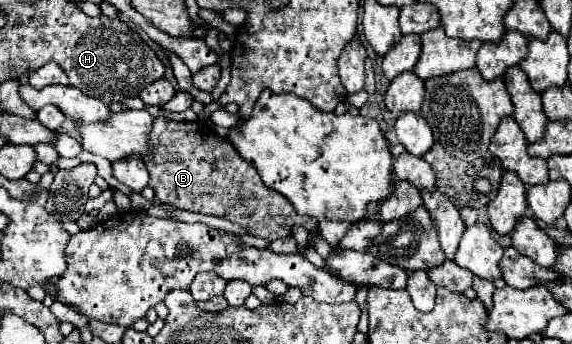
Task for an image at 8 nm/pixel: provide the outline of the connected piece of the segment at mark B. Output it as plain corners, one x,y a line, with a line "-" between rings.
156,118
150,140
152,154
148,154
144,160
150,172
150,188
162,204
226,218
246,226
252,236
266,240
290,236
294,224
302,224
306,230
316,228
316,218
298,216
294,206
284,200
284,196
264,186
258,172
240,158
230,140
216,136
208,124

